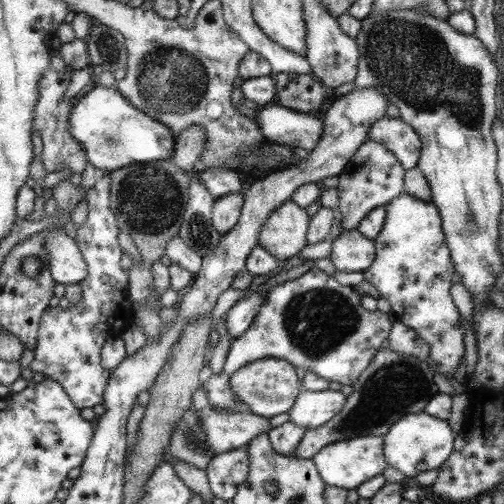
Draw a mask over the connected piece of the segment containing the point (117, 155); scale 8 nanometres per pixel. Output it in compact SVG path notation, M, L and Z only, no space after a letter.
M91 84L77 95L70 115L71 137L84 148L96 170L111 172L134 163L167 161L174 156L175 137L157 119L137 110L114 88Z

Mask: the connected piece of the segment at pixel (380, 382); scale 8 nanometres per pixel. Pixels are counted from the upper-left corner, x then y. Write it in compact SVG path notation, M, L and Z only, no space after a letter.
M388 348L379 350L351 385L352 392L346 396L342 409L325 425L307 429L297 448L290 454L291 458L311 459L320 448L339 440L367 435L382 437L401 416L423 411L428 400L438 393L433 383L433 373L425 360L403 356Z

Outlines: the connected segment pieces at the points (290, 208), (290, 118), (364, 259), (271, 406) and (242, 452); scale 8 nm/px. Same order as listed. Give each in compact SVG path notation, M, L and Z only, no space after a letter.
M282 202L259 229L258 245L282 261L297 256L306 245L309 220L305 209L297 203Z
M266 103L254 114L254 122L263 139L271 143L311 150L323 134L323 122L315 116L301 114L277 103Z
M357 228L341 231L339 236L331 241L328 257L335 270L343 273L363 273L365 270L370 269L370 266L374 263L374 239L367 238Z
M260 358L258 361L242 366L237 373L233 373L228 383L234 396L246 406L247 410L269 419L275 414L287 413L294 405L301 391L296 376L295 368L291 363L281 358Z
M245 447L216 454L205 469L209 490L215 498L231 501L235 490L249 473L249 458Z

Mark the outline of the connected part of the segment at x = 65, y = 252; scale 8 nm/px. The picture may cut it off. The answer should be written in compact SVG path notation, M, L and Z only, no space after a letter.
M51 231L45 238L49 254L50 277L59 284L78 284L87 274L87 266L78 243L65 231Z

